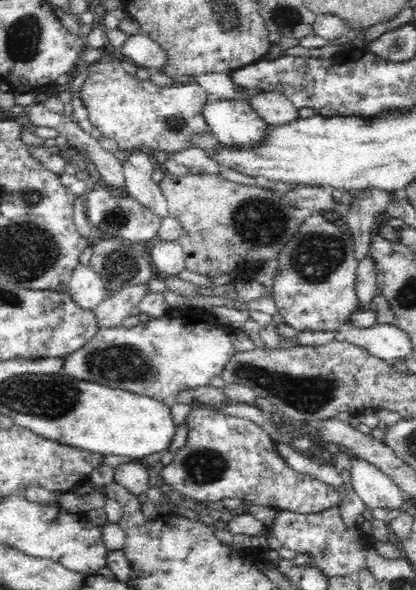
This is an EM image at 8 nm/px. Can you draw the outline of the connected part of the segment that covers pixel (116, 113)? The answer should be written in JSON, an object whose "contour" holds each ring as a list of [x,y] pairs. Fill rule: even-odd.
{"contour":[[[119,59],[99,61],[88,68],[88,77],[79,96],[89,113],[91,125],[104,137],[118,142],[122,150],[147,149],[165,156],[190,147],[194,135],[212,135],[204,113],[210,101],[198,82],[159,87],[149,79],[140,80],[126,73]]]}

